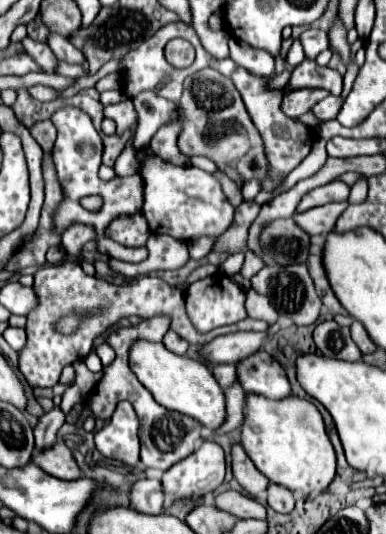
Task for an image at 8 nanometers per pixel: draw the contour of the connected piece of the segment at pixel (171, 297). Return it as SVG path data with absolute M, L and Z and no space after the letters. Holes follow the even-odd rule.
M62 262L62 264L48 264L42 266L36 274L34 274L34 294L36 294L36 308L32 308L32 312L28 314L28 324L26 324L26 334L28 334L28 342L24 346L24 350L20 352L20 372L24 374L24 378L28 380L30 386L42 386L42 388L50 388L60 380L61 372L66 364L72 364L80 358L84 358L86 354L90 354L92 350L92 342L102 336L110 326L114 326L118 320L128 318L128 316L138 316L138 318L154 318L154 316L168 316L170 318L170 330L180 332L184 340L192 342L192 344L206 344L210 340L214 340L220 334L228 334L228 332L240 332L240 330L268 330L268 324L264 320L254 320L254 318L244 318L232 326L222 326L216 328L212 332L208 332L206 336L196 334L196 330L192 328L186 310L184 310L184 296L180 296L180 290L172 286L168 286L164 280L156 278L156 276L142 276L132 284L110 284L104 278L98 276L88 276L84 274L84 270L80 268L78 262ZM82 306L100 306L102 310L98 310L92 318L88 318L80 330L76 330L70 336L60 336L58 332L52 332L52 322L56 322L64 312L70 312L74 308L82 308Z

